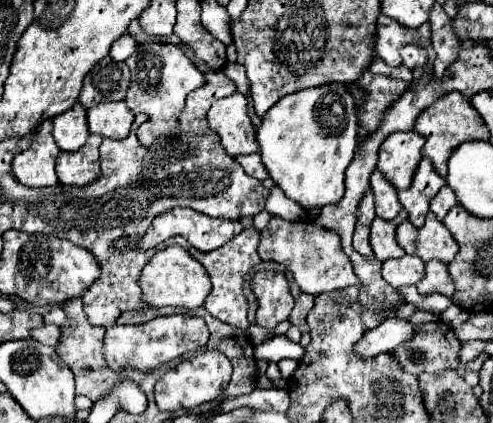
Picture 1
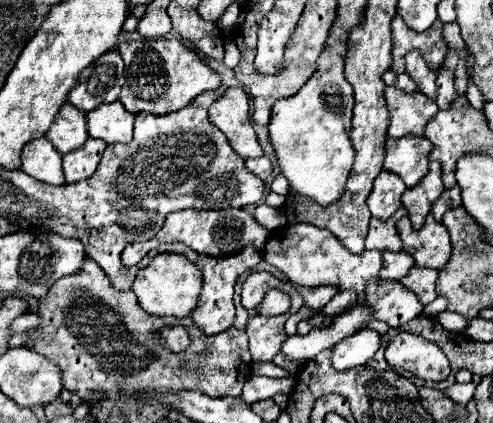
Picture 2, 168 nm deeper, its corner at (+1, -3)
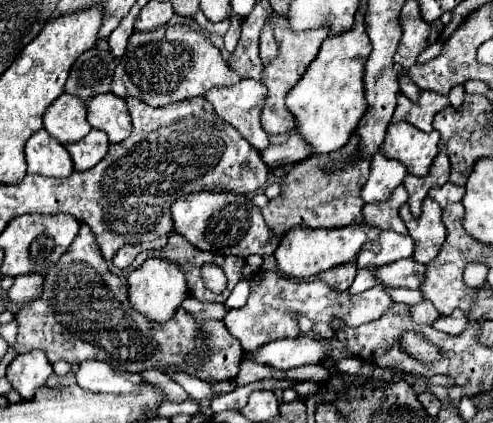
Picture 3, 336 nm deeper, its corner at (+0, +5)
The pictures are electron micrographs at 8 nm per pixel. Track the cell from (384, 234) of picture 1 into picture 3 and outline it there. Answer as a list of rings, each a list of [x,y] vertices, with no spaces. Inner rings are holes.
[[[398,186],[388,200],[364,204],[362,214],[368,224],[378,226],[380,230],[394,230],[398,234],[406,234],[406,226],[398,216],[398,208],[408,200],[408,192],[404,186]]]

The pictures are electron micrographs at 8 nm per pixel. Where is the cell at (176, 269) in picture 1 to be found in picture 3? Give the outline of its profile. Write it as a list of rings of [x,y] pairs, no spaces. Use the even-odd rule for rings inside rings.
[[[148,258],[140,268],[136,268],[126,278],[126,282],[128,282],[128,300],[132,308],[158,324],[168,322],[174,316],[180,302],[188,296],[186,276],[182,276],[176,264],[170,264],[168,260],[162,260],[162,258]]]

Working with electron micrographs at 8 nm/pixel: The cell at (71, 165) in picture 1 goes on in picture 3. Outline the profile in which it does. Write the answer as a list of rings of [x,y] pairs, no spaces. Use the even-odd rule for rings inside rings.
[[[90,130],[82,140],[66,144],[66,150],[70,152],[70,156],[74,160],[74,170],[82,172],[82,170],[94,168],[94,164],[98,164],[98,160],[102,160],[106,156],[108,146],[110,146],[110,142],[104,132]]]

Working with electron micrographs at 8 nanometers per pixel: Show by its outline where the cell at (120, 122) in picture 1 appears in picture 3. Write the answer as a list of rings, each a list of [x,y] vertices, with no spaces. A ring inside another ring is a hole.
[[[108,94],[92,96],[88,102],[88,122],[92,128],[102,130],[108,134],[110,142],[122,142],[126,136],[130,136],[130,114],[124,98]]]

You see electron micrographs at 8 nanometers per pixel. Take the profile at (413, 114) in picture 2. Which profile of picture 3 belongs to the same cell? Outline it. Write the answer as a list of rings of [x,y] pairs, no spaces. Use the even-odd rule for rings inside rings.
[[[422,90],[420,92],[420,100],[418,102],[410,102],[406,96],[398,96],[398,106],[394,112],[394,122],[410,122],[414,124],[418,130],[422,132],[432,132],[432,120],[438,112],[442,112],[444,108],[450,106],[448,96],[430,92],[430,90]]]

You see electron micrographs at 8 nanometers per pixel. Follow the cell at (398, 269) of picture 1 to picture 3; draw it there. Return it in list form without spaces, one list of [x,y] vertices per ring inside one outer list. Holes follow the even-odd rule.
[[[382,230],[380,236],[372,242],[366,242],[366,248],[357,257],[357,268],[376,268],[402,258],[410,258],[414,252],[414,240],[410,236]]]

